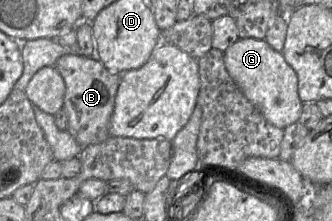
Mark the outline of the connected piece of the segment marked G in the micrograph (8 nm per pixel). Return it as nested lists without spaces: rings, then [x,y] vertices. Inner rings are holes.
[[[239,38],[224,51],[224,63],[232,80],[269,123],[284,129],[299,120],[303,103],[298,95],[297,74],[286,62],[282,52],[274,50],[265,39]]]

